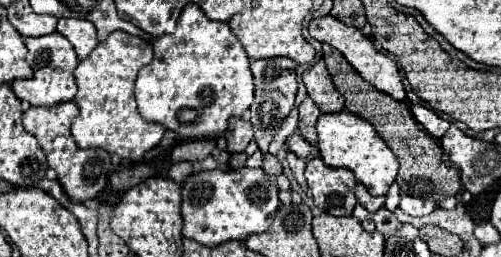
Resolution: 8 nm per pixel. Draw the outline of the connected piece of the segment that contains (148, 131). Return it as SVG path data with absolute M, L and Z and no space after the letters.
M115 31L103 43L99 43L87 59L79 61L79 67L73 71L79 87L75 95L79 115L71 123L71 135L81 149L101 147L107 153L117 153L119 157L131 157L131 161L137 161L161 141L165 127L145 121L139 115L133 97L137 73L141 67L151 63L151 59L151 41L133 37L125 31Z

